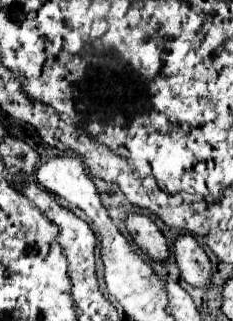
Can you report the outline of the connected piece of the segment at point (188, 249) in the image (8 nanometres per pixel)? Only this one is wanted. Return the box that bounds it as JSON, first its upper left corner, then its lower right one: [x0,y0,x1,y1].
[173,235,213,289]

